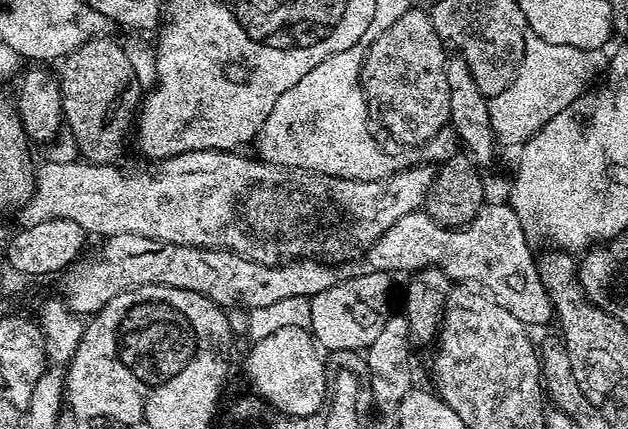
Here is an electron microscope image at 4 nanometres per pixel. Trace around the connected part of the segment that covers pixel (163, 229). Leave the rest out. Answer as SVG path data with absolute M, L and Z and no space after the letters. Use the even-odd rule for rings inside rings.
M192 150L191 152L176 154L170 158L150 161L145 164L149 166L141 166L138 170L120 170L120 165L117 164L94 164L84 160L49 162L42 170L40 167L36 171L37 182L33 185L33 195L19 210L19 215L21 214L20 225L26 227L65 217L67 220L75 220L79 227L85 230L86 235L101 234L102 239L110 238L116 234L134 234L135 236L147 236L151 240L179 244L180 246L206 246L216 250L234 250L235 253L247 260L255 260L259 264L267 264L268 266L279 266L281 263L295 258L315 258L336 264L352 259L358 252L368 248L372 242L379 240L379 236L383 236L383 232L387 232L387 228L391 228L391 224L395 224L395 220L399 220L399 216L407 216L413 210L422 209L426 205L424 202L429 190L434 189L433 175L435 170L432 165L430 167L409 166L406 170L395 171L394 174L389 172L371 180L356 182L354 178L336 178L330 174L320 174L314 170L296 170L294 166L280 166L279 164L262 162L260 157L257 156L252 157L244 158L241 152L230 152L228 150Z

